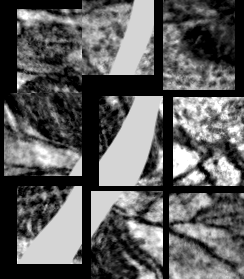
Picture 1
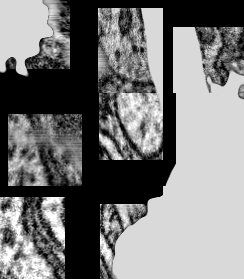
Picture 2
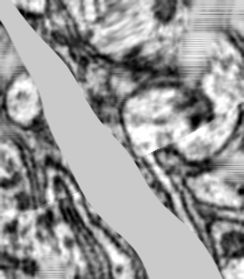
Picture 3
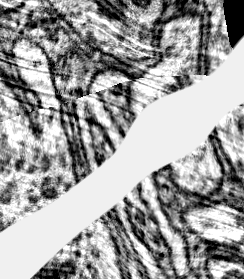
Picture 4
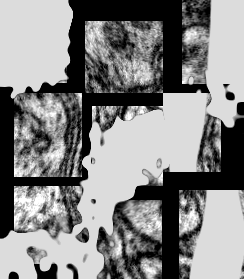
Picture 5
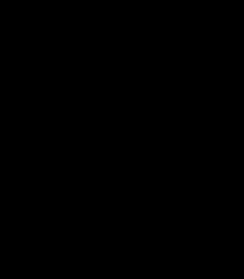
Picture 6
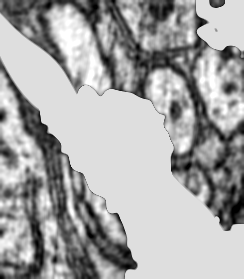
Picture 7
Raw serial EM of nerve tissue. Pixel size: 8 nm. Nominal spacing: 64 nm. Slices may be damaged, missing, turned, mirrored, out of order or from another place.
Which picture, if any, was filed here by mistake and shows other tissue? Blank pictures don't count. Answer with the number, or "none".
1

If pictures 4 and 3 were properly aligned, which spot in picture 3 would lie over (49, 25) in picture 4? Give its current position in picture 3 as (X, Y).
(74, 46)

